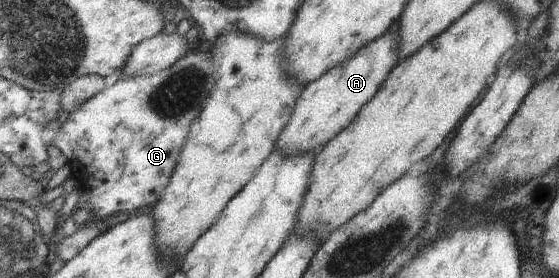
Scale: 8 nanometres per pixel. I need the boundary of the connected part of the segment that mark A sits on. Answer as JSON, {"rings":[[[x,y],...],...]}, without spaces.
{"rings":[[[396,21],[395,26],[385,35],[363,46],[353,57],[346,59],[317,81],[308,83],[296,105],[291,123],[279,138],[277,148],[285,154],[304,154],[313,150],[319,151],[330,141],[333,141],[343,130],[346,130],[346,127],[349,127],[356,120],[360,111],[363,111],[363,108],[368,103],[371,103],[372,99],[376,98],[376,95],[387,83],[392,71],[399,65],[401,61],[401,44],[397,32],[400,27],[400,21]]]}

